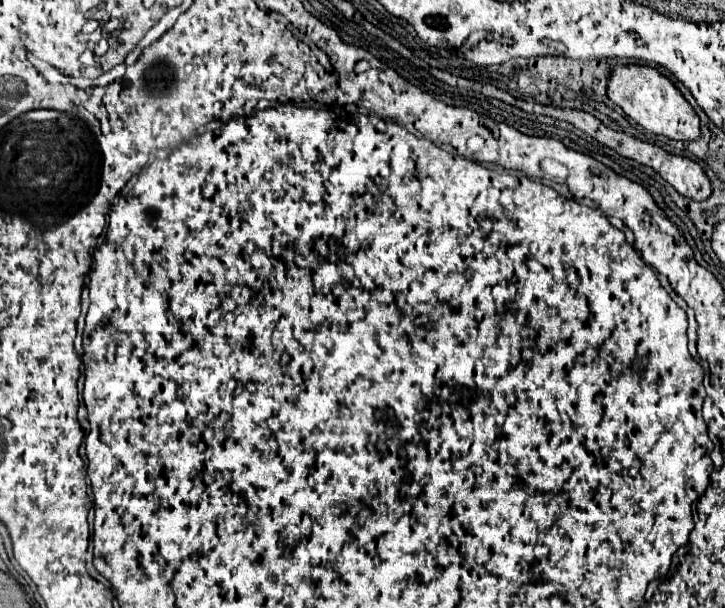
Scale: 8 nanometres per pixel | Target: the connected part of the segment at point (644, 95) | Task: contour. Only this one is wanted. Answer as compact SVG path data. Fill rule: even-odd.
M616 66L608 74L606 96L616 102L632 120L652 134L662 134L672 140L694 140L700 132L700 120L682 92L656 68L650 66Z

